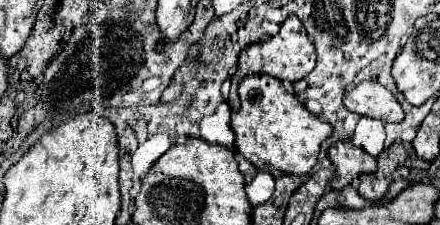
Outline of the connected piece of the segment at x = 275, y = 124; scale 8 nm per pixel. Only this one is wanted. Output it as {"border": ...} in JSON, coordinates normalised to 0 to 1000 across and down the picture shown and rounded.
{"border":[[[561,333],[543,369],[548,476],[525,493],[534,591],[534,662],[589,760],[648,760],[689,778],[720,724],[730,636],[757,591],[757,564],[693,484],[693,467],[657,413],[634,351],[611,333]]]}

